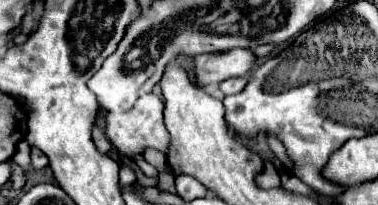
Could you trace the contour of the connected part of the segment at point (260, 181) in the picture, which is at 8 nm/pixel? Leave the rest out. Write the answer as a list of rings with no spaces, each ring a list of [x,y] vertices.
[[[263,159],[263,171],[257,175],[257,185],[261,189],[275,189],[281,185],[279,173],[273,169],[273,165],[267,159]]]

